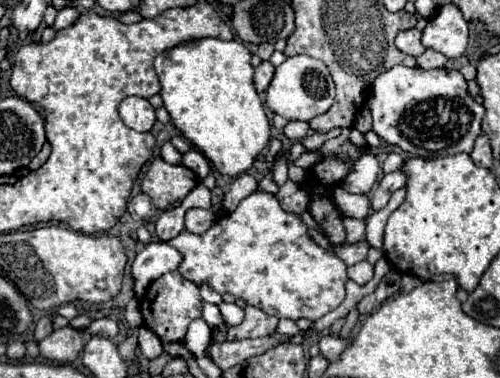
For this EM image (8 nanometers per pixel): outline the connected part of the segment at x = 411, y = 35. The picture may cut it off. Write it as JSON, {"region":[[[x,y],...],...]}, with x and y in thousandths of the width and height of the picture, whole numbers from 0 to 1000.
{"region":[[[824,74],[824,79],[808,79],[792,95],[792,122],[808,138],[808,143],[820,143],[820,148],[840,148],[852,127],[844,122],[840,111],[844,101],[844,85]]]}

